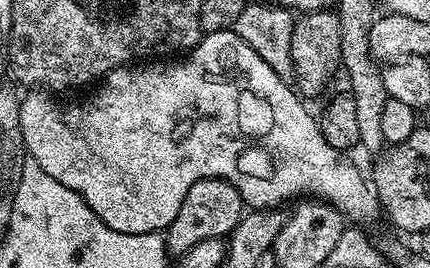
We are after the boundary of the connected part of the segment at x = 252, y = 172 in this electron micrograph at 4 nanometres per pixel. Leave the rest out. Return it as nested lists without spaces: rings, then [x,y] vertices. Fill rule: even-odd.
[[[230,30],[226,32],[206,32],[202,35],[199,43],[194,48],[188,49],[187,54],[182,55],[180,58],[173,58],[170,64],[161,64],[165,62],[137,62],[132,66],[122,66],[120,68],[113,68],[110,72],[106,72],[103,79],[100,81],[101,89],[97,92],[97,97],[94,100],[89,100],[86,104],[60,104],[60,99],[51,98],[50,93],[45,90],[33,90],[30,91],[27,102],[23,104],[23,108],[17,110],[21,118],[21,124],[23,125],[23,144],[24,151],[35,161],[39,166],[43,166],[43,170],[47,170],[47,174],[51,174],[51,178],[55,178],[55,182],[59,182],[63,186],[67,186],[71,190],[75,190],[75,194],[79,194],[87,202],[87,206],[91,206],[91,210],[96,216],[98,216],[105,225],[107,225],[111,230],[116,232],[122,232],[123,234],[147,234],[148,232],[161,232],[162,230],[169,227],[171,221],[175,218],[175,214],[179,210],[179,206],[183,206],[183,198],[187,198],[187,190],[191,190],[191,186],[195,186],[195,182],[200,180],[226,180],[231,182],[231,186],[235,186],[235,190],[239,190],[242,201],[250,209],[253,210],[273,210],[278,206],[285,206],[288,200],[296,201],[298,198],[309,198],[313,197],[319,200],[325,201],[325,203],[330,204],[333,208],[338,208],[342,216],[348,218],[353,222],[361,222],[357,220],[373,220],[376,216],[379,216],[379,205],[377,203],[377,194],[373,191],[372,187],[361,177],[361,172],[352,164],[351,161],[345,160],[346,158],[342,153],[334,150],[327,141],[323,138],[321,133],[321,125],[318,121],[305,110],[304,106],[300,104],[297,99],[299,99],[298,93],[294,91],[292,87],[286,81],[281,80],[277,74],[257,54],[255,50],[251,50],[251,46],[247,46],[247,42],[243,42],[243,38],[239,38],[236,32]]]

